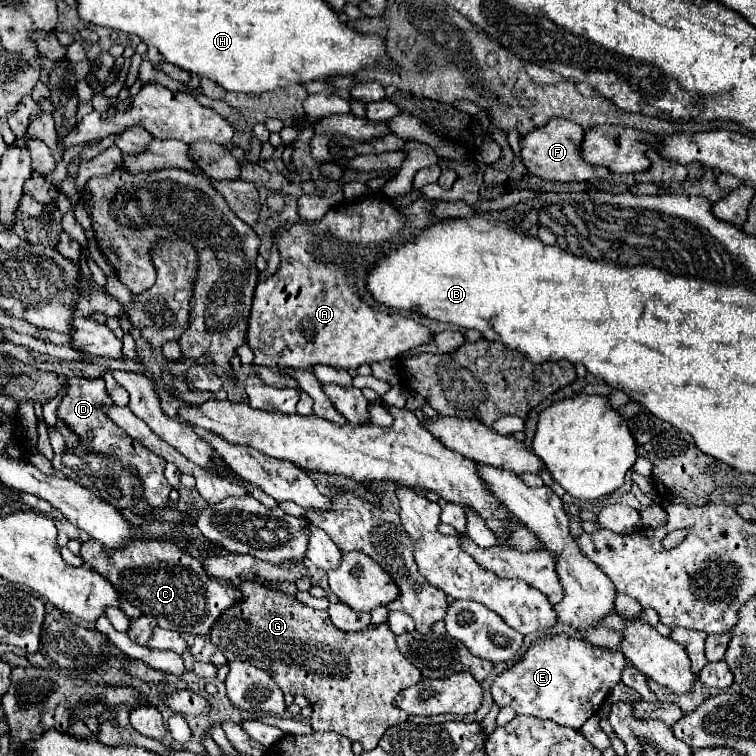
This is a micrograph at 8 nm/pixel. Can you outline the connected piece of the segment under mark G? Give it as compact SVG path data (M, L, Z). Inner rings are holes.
M252 581L240 583L238 589L242 593L240 601L234 603L234 607L220 615L220 619L216 619L212 625L212 643L224 653L228 661L240 659L260 667L262 671L270 671L272 679L276 679L276 683L282 687L282 693L303 693L312 706L310 721L314 731L334 731L346 735L352 741L360 741L364 749L374 749L388 727L408 719L408 713L394 705L394 699L402 689L416 685L422 675L418 667L400 655L396 647L396 635L386 623L360 633L342 633L330 623L326 611L306 607L292 595Z

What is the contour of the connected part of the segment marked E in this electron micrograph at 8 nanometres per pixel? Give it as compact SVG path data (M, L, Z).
M548 635L534 643L520 663L494 679L492 697L498 707L512 707L516 715L532 715L580 729L584 721L602 707L610 689L620 681L624 663L622 651L594 649L570 635Z

